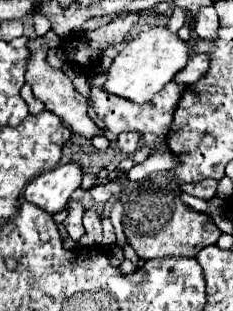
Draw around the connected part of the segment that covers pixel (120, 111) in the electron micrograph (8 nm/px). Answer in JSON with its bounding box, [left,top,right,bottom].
[93,81,185,137]

